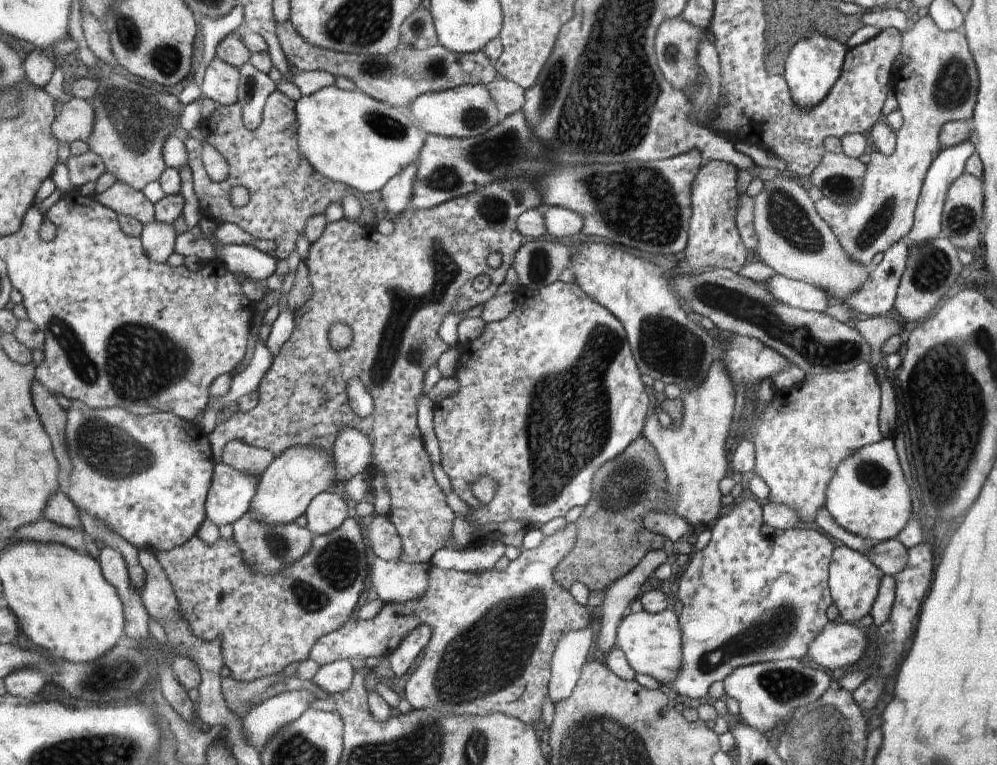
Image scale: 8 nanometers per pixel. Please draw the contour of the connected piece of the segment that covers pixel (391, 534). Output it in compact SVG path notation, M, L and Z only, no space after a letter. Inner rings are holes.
M378 515L366 529L367 544L372 556L395 563L399 560L402 550L400 535L388 517Z

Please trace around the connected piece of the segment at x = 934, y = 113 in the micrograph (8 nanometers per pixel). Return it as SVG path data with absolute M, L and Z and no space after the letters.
M928 14L914 23L914 26L901 32L901 54L910 60L897 68L893 92L898 101L898 110L903 118L902 126L896 132L896 149L889 155L875 151L870 154L870 161L861 186L860 200L853 205L838 204L831 198L824 197L816 202L816 208L823 219L832 227L837 239L845 251L856 262L870 265L875 254L892 248L896 242L907 238L914 222L915 214L924 186L926 173L932 168L934 160L941 152L940 134L942 128L950 121L969 121L976 108L978 92L978 72L976 60L969 49L968 39L960 31L943 31L938 28Z

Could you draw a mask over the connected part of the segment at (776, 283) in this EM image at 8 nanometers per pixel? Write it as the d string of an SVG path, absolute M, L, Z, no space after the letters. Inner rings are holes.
M774 275L766 286L771 290L775 299L805 311L825 313L831 303L831 299L821 288L784 275Z

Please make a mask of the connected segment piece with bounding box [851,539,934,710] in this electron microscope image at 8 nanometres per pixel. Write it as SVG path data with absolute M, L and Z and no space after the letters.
M924 540L924 542L920 543L918 546L915 546L913 549L908 550L908 564L907 567L903 570L900 571L898 574L895 574L894 580L895 580L895 601L893 603L893 607L891 608L891 615L890 618L888 619L888 622L886 622L886 624L883 624L882 626L879 626L876 628L877 633L879 634L879 641L878 639L876 640L876 644L878 644L878 650L877 650L877 655L880 659L880 662L877 666L873 667L873 672L870 674L870 676L868 676L868 678L862 682L862 684L860 684L860 686L858 686L858 688L855 688L851 693L854 695L854 698L857 699L857 701L859 703L861 703L861 707L862 710L870 710L870 708L872 708L872 706L874 706L874 704L876 704L876 700L878 700L878 696L880 696L880 694L882 694L882 688L884 688L884 680L886 680L886 676L888 676L888 674L890 674L890 672L892 672L892 670L894 670L894 664L896 664L896 658L898 658L898 656L900 656L900 652L902 652L902 648L904 648L904 642L906 642L906 640L908 640L908 636L910 636L910 634L912 634L912 630L910 630L910 628L912 628L912 622L914 622L914 618L916 618L916 616L918 616L918 612L920 612L920 606L922 606L922 600L924 600L924 596L926 596L926 590L928 590L928 586L930 586L930 580L932 580L932 568L934 568L934 566L932 566L932 552L930 552L930 546L928 546L928 544L926 544L926 541L932 541L931 540Z

